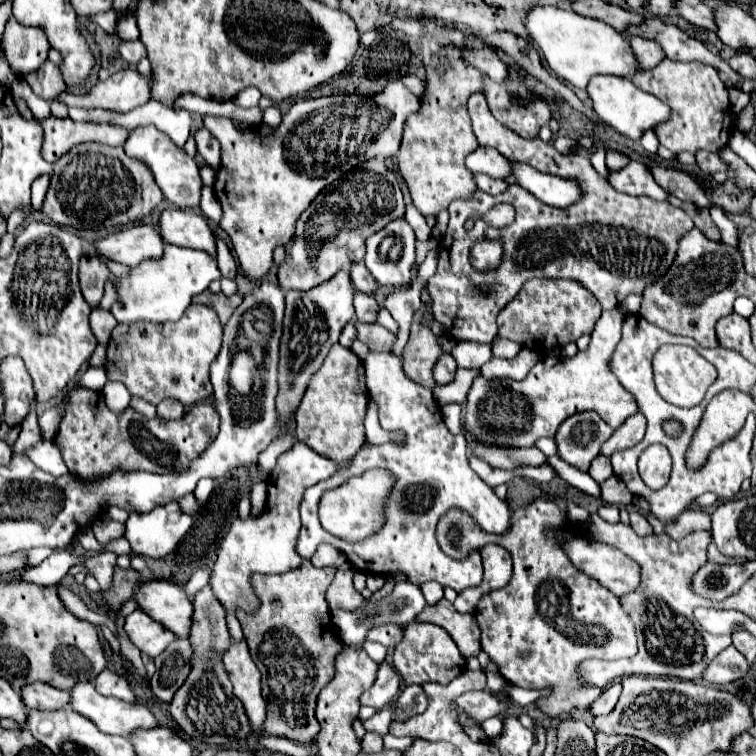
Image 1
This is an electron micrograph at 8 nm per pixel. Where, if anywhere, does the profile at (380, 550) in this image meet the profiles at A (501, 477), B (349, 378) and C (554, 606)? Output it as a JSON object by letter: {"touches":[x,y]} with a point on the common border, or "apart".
{"A":{"touches":[476,473]},"B":{"touches":[364,379]},"C":{"touches":[493,532]}}

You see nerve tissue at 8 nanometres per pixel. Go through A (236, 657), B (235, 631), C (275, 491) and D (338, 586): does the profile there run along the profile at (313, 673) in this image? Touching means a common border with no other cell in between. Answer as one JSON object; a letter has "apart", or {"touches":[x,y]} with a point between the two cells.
{"A":{"touches":[260,683]},"B":{"touches":[241,626]},"C":{"touches":[256,593]},"D":{"touches":[327,590]}}

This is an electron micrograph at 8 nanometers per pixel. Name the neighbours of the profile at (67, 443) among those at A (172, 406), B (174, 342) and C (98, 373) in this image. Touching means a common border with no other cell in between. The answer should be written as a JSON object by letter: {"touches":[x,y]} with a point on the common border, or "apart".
{"A":{"touches":[172,419]},"B":{"touches":[196,403]},"C":{"touches":[89,388]}}

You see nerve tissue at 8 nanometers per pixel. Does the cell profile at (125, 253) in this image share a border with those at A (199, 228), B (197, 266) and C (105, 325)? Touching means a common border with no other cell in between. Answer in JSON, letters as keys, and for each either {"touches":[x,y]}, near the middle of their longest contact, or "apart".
{"A":{"touches":[159,235]},"B":{"touches":[150,258]},"C":"apart"}

